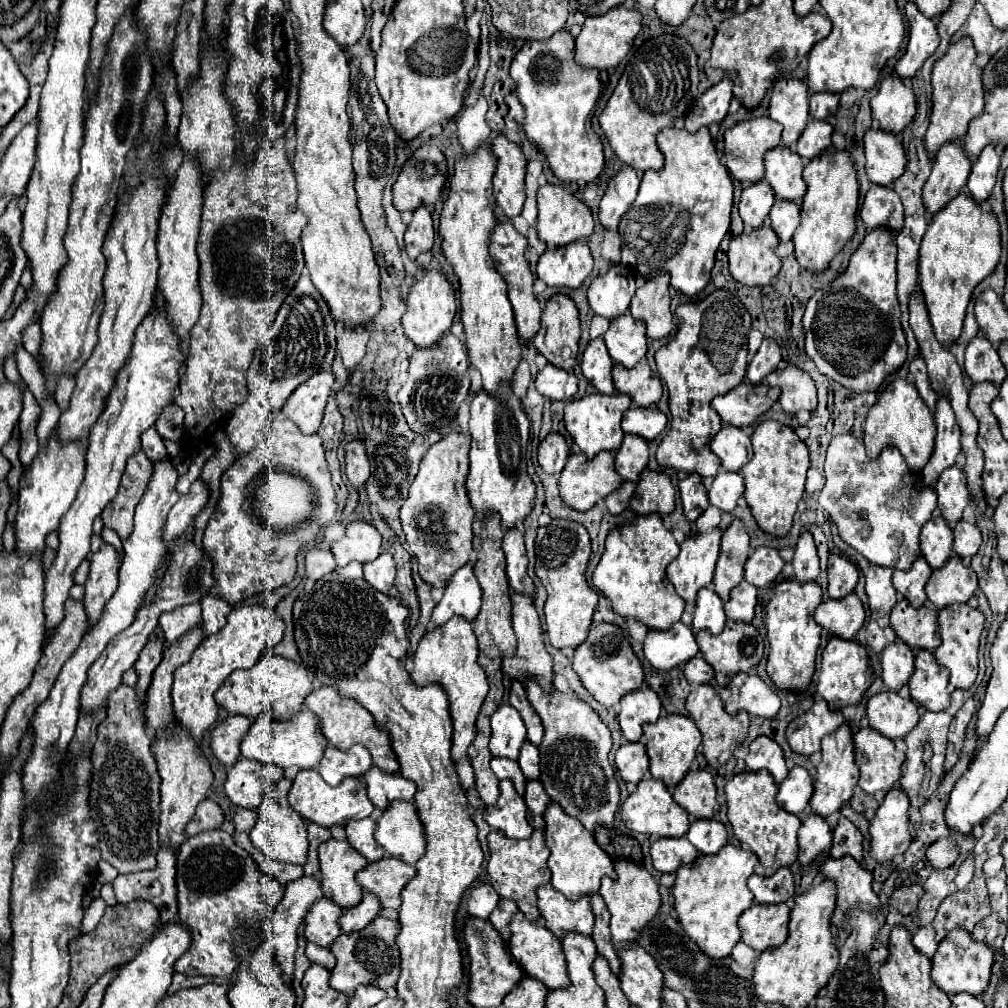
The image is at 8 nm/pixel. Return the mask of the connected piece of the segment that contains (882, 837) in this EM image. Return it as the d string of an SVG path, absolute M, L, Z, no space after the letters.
M892 787L878 807L874 819L870 821L870 835L872 835L872 859L886 863L892 861L896 855L902 855L910 843L910 819L908 819L908 795L900 787Z

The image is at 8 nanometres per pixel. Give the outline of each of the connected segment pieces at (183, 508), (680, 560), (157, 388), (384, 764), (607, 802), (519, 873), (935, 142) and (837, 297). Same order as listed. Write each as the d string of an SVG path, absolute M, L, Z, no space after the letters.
M196 481L192 485L192 491L188 495L182 495L178 503L170 509L168 519L162 527L162 539L166 543L172 543L178 535L182 535L190 527L196 513L200 513L206 503L208 503L208 485L204 481Z
M720 531L688 537L680 545L680 555L668 565L668 581L686 603L694 605L696 593L712 583L720 553L720 537Z
M166 311L150 313L134 335L134 345L124 369L116 377L116 385L108 395L106 409L92 427L90 445L86 453L86 475L78 489L78 495L72 507L60 521L58 539L60 547L56 551L56 559L52 567L44 573L44 615L46 615L46 631L44 643L50 641L54 627L64 619L64 601L68 599L68 591L74 585L74 571L90 553L90 537L92 523L102 513L102 509L116 497L116 489L120 485L122 473L126 469L126 459L140 449L140 435L144 429L154 425L160 417L162 409L172 403L174 389L178 387L178 371L182 365L176 335L166 321Z
M322 687L318 691L312 691L304 703L312 713L316 713L320 717L322 733L334 747L344 751L344 749L350 749L352 745L360 743L370 751L370 755L374 759L374 765L378 769L382 769L386 773L398 773L398 761L396 761L396 755L390 747L388 735L374 727L374 717L358 701L340 697L334 687Z
M512 681L510 705L522 715L528 729L528 739L536 747L540 745L540 781L550 799L592 833L596 827L614 829L614 813L618 809L620 791L614 769L608 763L608 753L612 747L610 729L602 723L598 713L576 695L560 693L558 689L544 691L536 681L524 681L524 685L520 685L520 681Z
M536 829L530 839L508 839L504 833L494 831L488 835L488 847L490 847L488 875L490 875L492 887L498 891L500 897L516 901L520 911L526 915L526 919L530 921L538 919L540 911L536 905L536 889L540 885L550 883L550 869L546 865L550 857L550 849L546 845L544 831Z
M968 37L952 43L948 53L934 63L932 69L932 115L930 127L926 131L926 149L930 157L938 153L938 149L948 143L962 139L968 131L970 119L978 117L984 109L984 89L982 89L982 69L976 65L976 49Z
M872 185L860 207L860 217L866 227L874 231L870 231L854 251L848 269L814 293L802 319L806 329L806 355L816 363L822 375L854 393L876 391L884 377L906 361L906 335L900 325L900 305L896 297L896 245L890 233L902 229L902 201L894 189Z

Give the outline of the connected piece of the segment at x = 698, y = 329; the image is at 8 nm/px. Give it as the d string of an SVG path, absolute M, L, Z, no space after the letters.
M716 289L698 303L678 305L676 317L678 317L678 333L670 343L660 347L656 353L658 373L660 373L660 379L666 381L666 387L670 393L670 413L672 413L672 427L662 439L662 443L658 445L656 459L662 467L672 467L676 471L690 473L686 479L680 481L678 487L680 487L686 519L696 521L700 513L708 507L708 491L702 483L702 477L716 477L720 467L720 459L710 451L710 441L720 431L722 421L720 421L720 415L710 407L710 401L716 395L726 393L744 381L746 367L748 367L748 333L752 329L752 317L744 307L744 303L726 289Z

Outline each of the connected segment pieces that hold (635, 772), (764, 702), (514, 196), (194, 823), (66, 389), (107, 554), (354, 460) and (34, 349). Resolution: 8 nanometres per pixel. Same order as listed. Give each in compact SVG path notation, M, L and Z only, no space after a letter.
M624 743L616 751L616 767L626 783L638 783L648 773L648 755L642 743Z
M738 673L728 683L730 697L724 703L730 715L738 711L748 711L750 715L774 717L780 709L780 697L754 673Z
M500 133L490 151L496 157L496 173L494 173L494 197L506 217L516 217L524 205L524 177L526 177L526 157L522 149L508 141L504 133Z
M204 799L196 809L194 819L186 827L186 835L192 837L192 835L198 835L202 831L214 831L214 829L222 827L222 823L224 823L224 813L218 807L218 803Z
M68 377L68 379L62 379L60 381L60 387L56 387L56 403L60 407L60 411L64 411L70 403L70 395L72 395L72 389L74 389L74 377Z
M104 543L90 561L90 575L86 579L86 597L84 597L88 629L92 629L100 621L104 605L108 603L112 593L116 593L118 567L120 567L120 557L116 549L108 543Z
M352 441L346 445L346 475L352 487L364 489L370 477L370 463L362 441Z
M34 323L28 331L24 331L24 349L36 357L40 347L40 323Z

